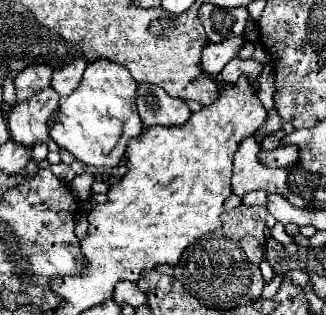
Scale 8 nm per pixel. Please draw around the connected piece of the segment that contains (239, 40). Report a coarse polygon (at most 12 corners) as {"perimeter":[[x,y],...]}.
{"perimeter":[[244,36],[208,44],[202,50],[204,74],[218,78],[236,58]]}

